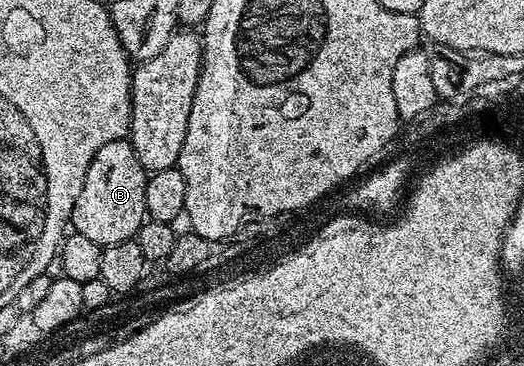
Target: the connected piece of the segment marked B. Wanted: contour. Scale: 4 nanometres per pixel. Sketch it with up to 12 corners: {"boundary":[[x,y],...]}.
{"boundary":[[132,143],[95,153],[69,214],[101,248],[134,238],[147,172]]}

